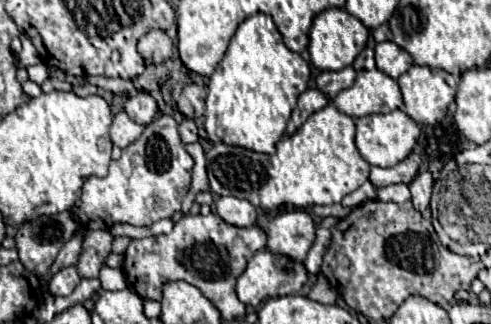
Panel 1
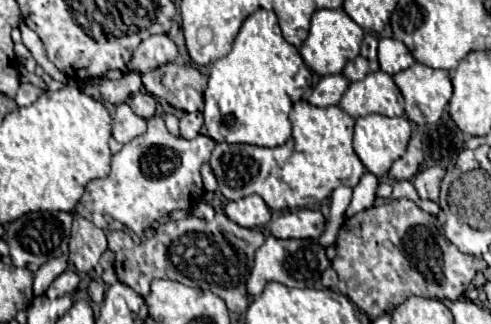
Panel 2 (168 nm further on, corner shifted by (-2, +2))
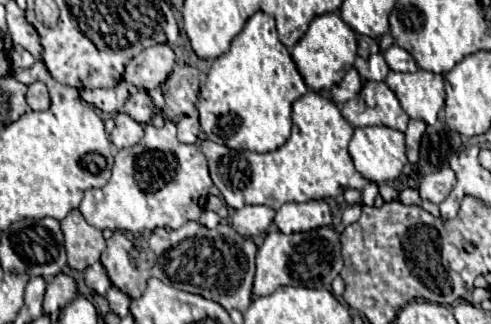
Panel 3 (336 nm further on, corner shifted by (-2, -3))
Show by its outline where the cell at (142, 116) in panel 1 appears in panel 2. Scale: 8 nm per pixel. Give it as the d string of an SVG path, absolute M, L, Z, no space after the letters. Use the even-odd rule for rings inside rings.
M138 92L138 94L134 94L132 98L128 98L128 102L126 102L138 116L142 116L142 118L152 118L154 116L154 110L156 110L156 98L152 96L152 94L148 94L148 92Z

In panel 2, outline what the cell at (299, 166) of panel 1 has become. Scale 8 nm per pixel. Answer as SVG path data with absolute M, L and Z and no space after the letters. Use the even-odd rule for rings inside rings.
M302 100L294 104L289 119L292 122L292 138L282 146L265 148L250 144L216 144L210 166L226 200L258 194L270 210L294 210L304 208L310 202L326 200L338 186L354 188L358 184L366 168L352 146L352 116L338 106L316 108ZM273 165L279 165L275 167L278 170L268 174Z

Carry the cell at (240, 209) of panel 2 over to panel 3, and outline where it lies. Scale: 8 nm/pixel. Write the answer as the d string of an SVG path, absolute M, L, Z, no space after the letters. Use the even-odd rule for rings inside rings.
M244 205L242 209L232 211L232 225L244 237L256 237L266 233L274 219L274 209L266 205Z

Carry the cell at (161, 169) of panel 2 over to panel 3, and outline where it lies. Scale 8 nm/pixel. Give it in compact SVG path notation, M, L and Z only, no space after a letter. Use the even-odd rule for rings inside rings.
M166 119L164 127L146 125L146 135L128 149L118 151L112 167L112 177L102 189L92 189L84 193L84 199L80 203L80 213L84 219L106 231L128 231L134 237L140 237L140 231L152 231L154 227L172 227L178 229L188 221L198 221L200 213L204 211L204 203L208 197L208 189L212 187L212 179L208 175L208 163L204 159L204 153L200 151L200 145L186 145L176 139L176 125Z

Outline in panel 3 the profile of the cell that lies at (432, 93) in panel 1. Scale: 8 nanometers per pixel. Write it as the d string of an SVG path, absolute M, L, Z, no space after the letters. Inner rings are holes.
M418 69L416 73L390 71L386 77L388 87L398 97L402 109L428 125L434 125L438 111L444 107L444 77Z

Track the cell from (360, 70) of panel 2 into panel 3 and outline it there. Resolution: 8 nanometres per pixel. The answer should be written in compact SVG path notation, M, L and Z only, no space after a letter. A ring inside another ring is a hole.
M382 53L370 55L366 59L358 57L356 63L354 63L354 67L358 69L358 73L360 73L362 79L372 79L372 81L384 81L386 75L388 75L388 71L390 71L388 63L382 57Z

